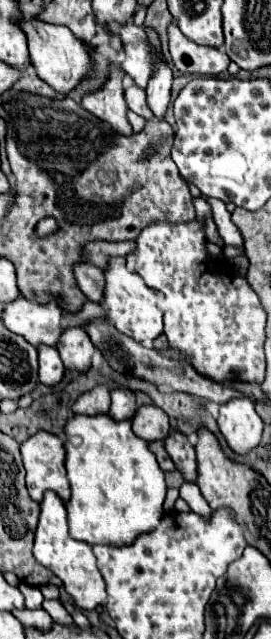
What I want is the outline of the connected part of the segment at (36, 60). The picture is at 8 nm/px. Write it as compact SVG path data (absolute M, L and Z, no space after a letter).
M27 19L23 23L23 31L29 41L29 57L31 63L37 69L37 75L47 81L55 91L69 93L73 91L81 81L87 79L87 75L95 69L93 59L89 57L89 49L83 41L79 41L71 29L65 29L61 25L49 25L37 19Z

